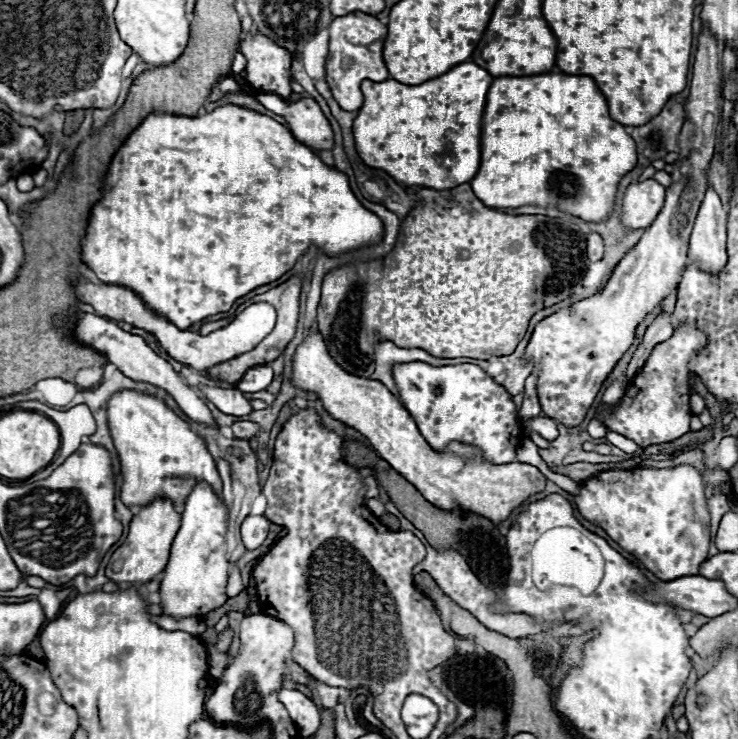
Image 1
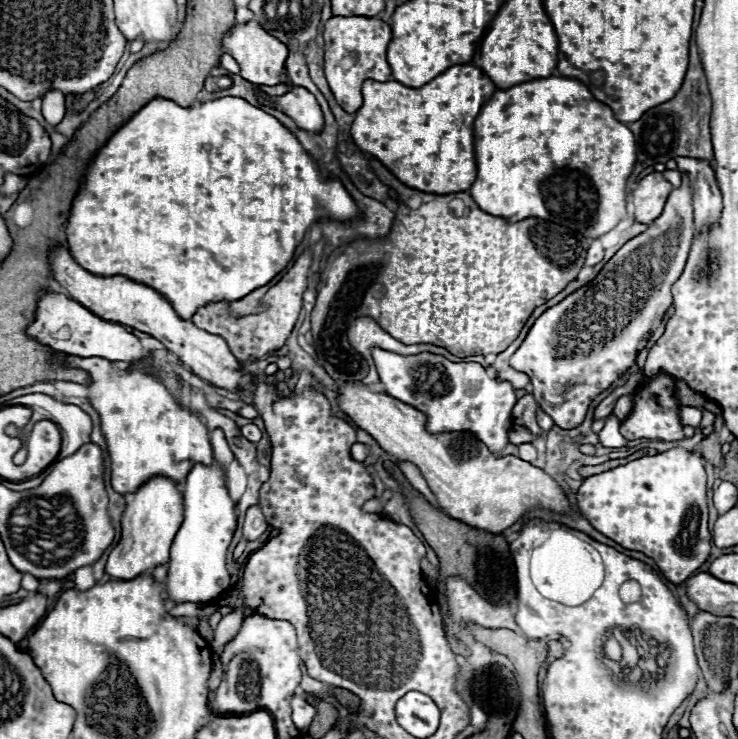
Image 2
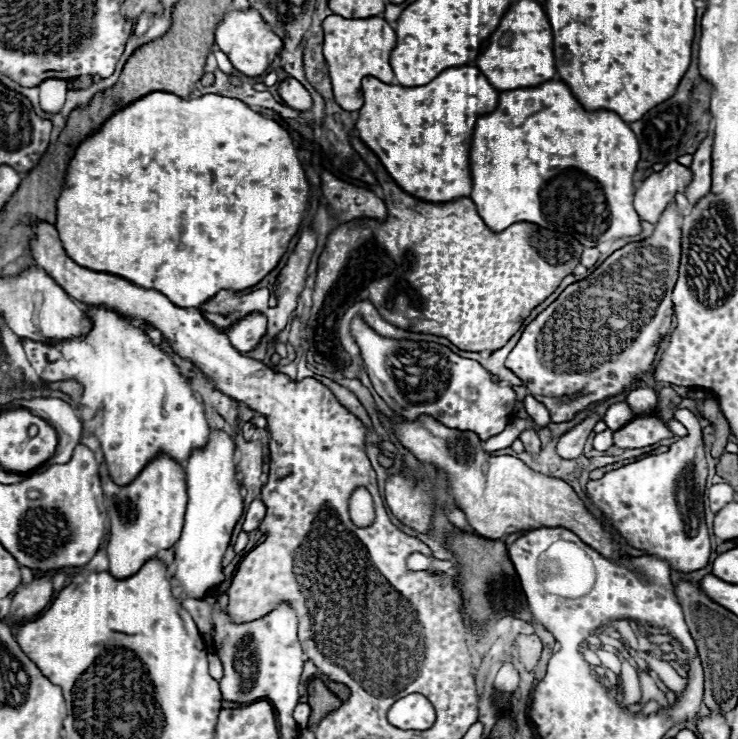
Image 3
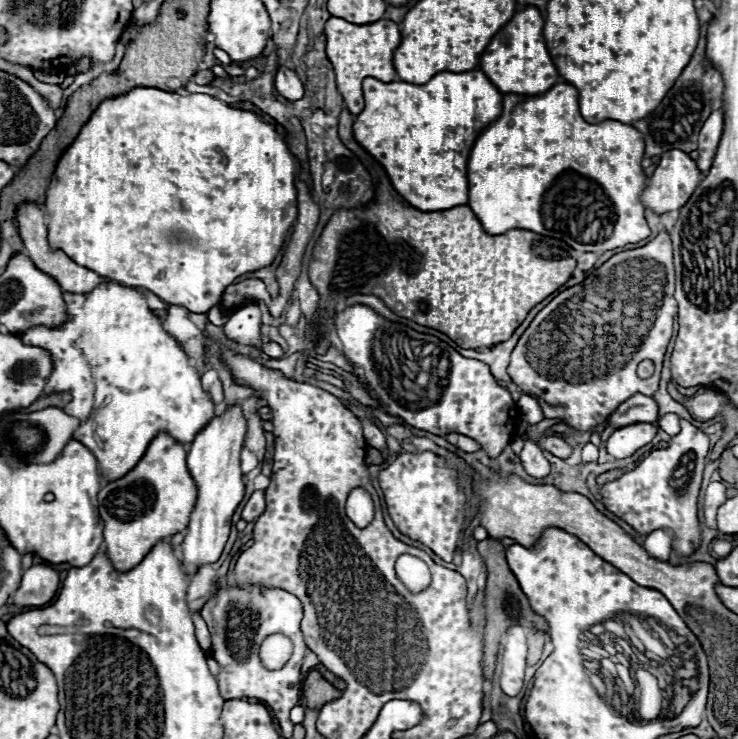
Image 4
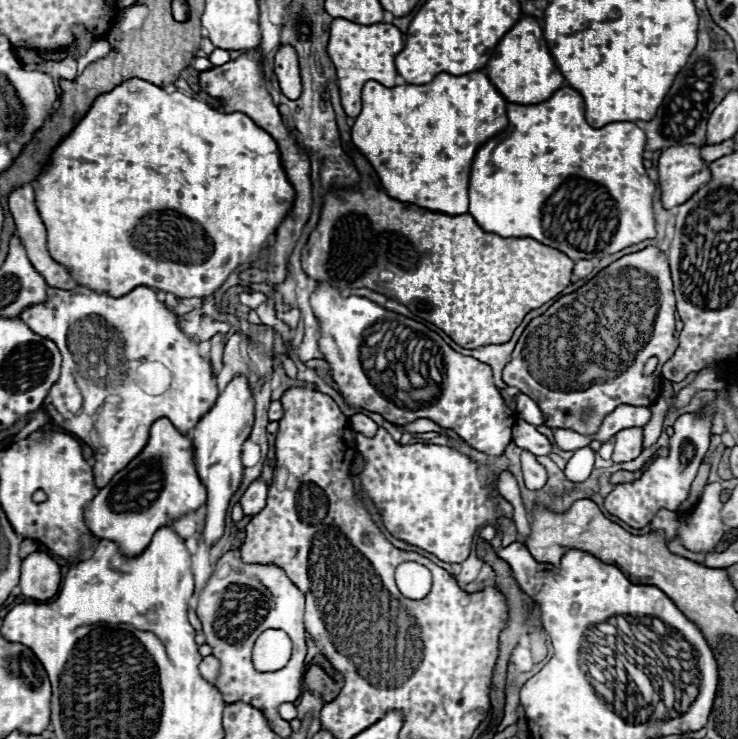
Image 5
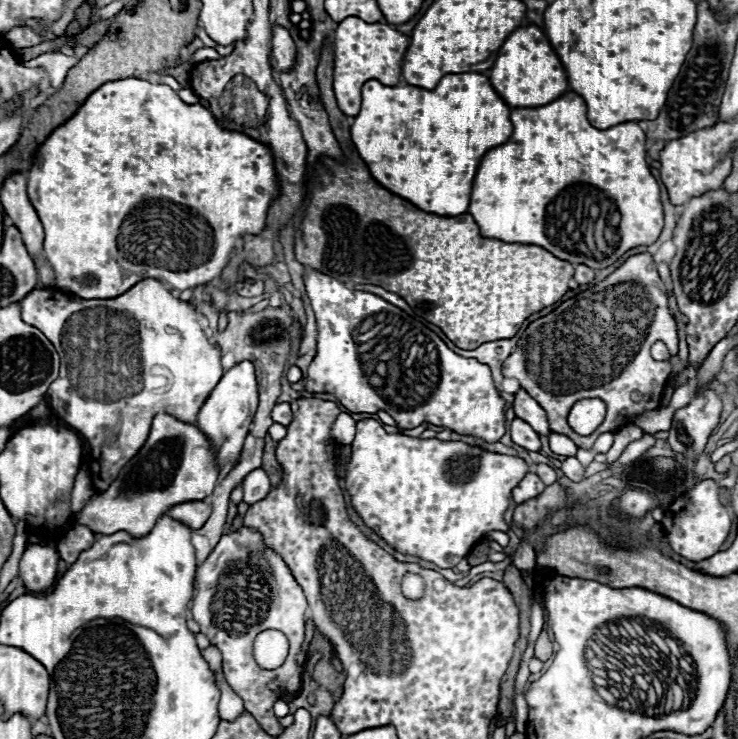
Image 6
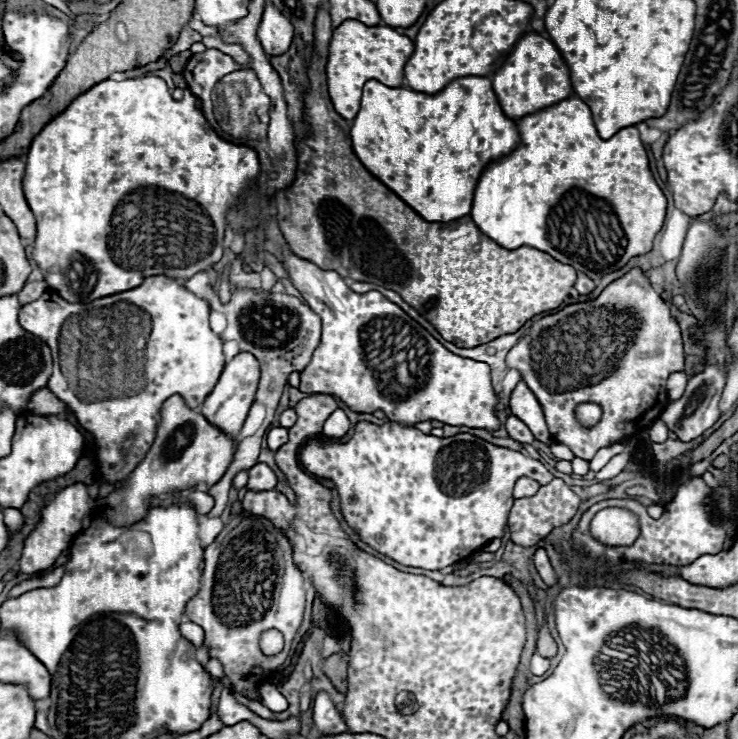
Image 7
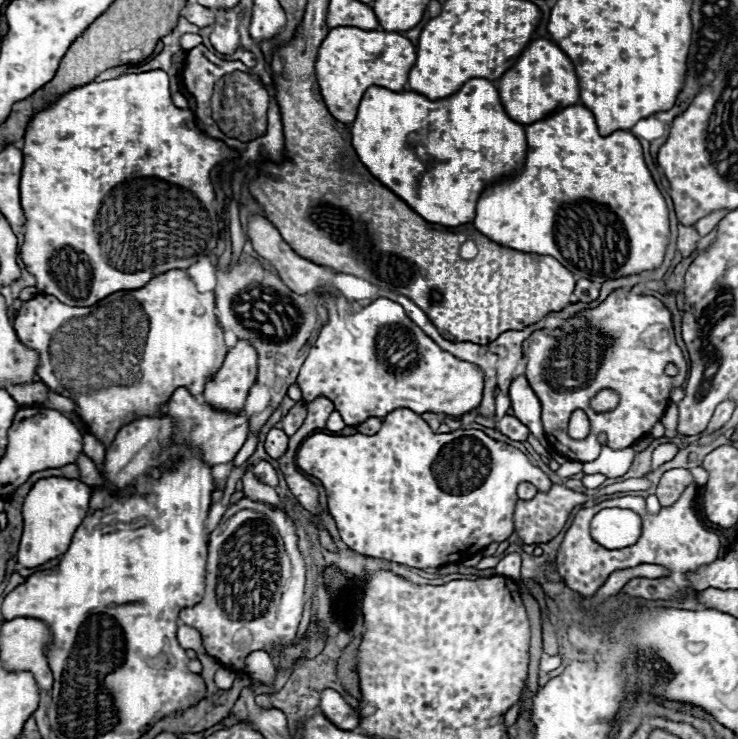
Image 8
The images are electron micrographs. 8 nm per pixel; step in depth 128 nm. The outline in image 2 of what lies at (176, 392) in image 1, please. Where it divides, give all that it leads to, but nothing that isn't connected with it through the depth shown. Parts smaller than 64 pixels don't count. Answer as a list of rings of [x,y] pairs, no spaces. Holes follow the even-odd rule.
[[[46,292],[44,296],[40,296],[36,318],[30,324],[28,334],[58,352],[66,352],[72,356],[82,356],[82,358],[98,356],[98,358],[106,358],[110,362],[124,362],[130,366],[132,364],[150,364],[150,360],[152,360],[150,352],[142,348],[140,340],[134,334],[126,332],[120,324],[94,316],[88,308],[84,308],[82,304],[78,304],[58,292]]]

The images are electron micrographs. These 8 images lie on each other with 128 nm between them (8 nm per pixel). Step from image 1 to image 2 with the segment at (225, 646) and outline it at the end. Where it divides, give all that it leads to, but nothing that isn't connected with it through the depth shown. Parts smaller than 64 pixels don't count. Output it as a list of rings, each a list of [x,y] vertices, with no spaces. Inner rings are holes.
[[[234,610],[232,614],[228,614],[228,616],[224,616],[222,620],[220,620],[220,624],[218,624],[218,628],[214,630],[214,640],[212,640],[212,650],[220,656],[222,652],[224,652],[224,646],[230,642],[230,640],[234,640],[234,636],[236,636],[236,632],[238,632],[242,626],[242,612],[238,612],[238,610]]]

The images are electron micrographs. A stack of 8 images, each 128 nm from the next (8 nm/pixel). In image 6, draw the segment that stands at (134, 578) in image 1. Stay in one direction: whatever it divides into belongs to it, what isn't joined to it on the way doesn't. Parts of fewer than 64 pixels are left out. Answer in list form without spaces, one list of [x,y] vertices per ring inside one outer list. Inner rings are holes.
[[[158,414],[146,444],[120,470],[108,490],[98,494],[96,500],[92,496],[86,502],[80,514],[76,514],[76,524],[88,526],[98,534],[128,532],[132,538],[142,538],[172,506],[204,500],[212,494],[218,476],[220,472],[214,464],[214,452],[206,436],[194,424],[180,422],[170,414]]]

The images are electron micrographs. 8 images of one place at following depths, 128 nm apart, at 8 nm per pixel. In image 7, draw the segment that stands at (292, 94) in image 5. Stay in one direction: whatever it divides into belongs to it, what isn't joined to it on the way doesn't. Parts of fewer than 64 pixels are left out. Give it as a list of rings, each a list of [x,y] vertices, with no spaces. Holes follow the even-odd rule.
[[[266,4],[262,24],[258,28],[258,40],[268,56],[282,56],[292,42],[292,24],[278,14],[272,4]]]

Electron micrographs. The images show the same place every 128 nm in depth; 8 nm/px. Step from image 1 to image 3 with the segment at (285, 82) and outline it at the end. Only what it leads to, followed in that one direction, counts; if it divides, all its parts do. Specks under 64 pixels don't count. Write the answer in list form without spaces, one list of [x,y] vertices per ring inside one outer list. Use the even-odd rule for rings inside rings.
[[[252,8],[244,10],[244,12],[230,10],[216,28],[216,44],[222,52],[228,54],[234,68],[248,78],[264,76],[268,66],[278,58],[278,54],[282,50],[282,40],[272,30],[266,28],[266,22],[262,20],[262,16]]]

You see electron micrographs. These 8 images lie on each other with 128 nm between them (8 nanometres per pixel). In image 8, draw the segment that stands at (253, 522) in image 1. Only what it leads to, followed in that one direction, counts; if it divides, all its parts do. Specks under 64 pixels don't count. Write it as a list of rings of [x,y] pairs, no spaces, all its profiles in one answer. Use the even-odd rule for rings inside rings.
[[[266,460],[254,464],[250,470],[254,472],[254,476],[256,476],[262,484],[266,484],[266,486],[278,486],[278,474],[276,474],[276,470],[274,470]]]

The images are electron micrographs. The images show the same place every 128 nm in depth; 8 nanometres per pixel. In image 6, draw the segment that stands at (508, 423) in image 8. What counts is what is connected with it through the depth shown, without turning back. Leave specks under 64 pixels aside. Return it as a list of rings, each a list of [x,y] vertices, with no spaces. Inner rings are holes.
[[[516,418],[516,420],[512,422],[512,426],[510,426],[510,434],[512,434],[514,444],[522,446],[522,448],[528,450],[528,452],[540,452],[542,444],[540,444],[538,434],[536,434],[526,422],[522,422],[520,418]]]

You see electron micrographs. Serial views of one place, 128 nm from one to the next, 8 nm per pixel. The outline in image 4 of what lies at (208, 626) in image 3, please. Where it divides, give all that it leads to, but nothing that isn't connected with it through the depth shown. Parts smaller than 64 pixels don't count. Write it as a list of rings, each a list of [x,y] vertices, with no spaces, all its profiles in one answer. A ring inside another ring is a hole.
[[[194,612],[192,618],[194,618],[194,624],[196,624],[196,638],[198,638],[202,650],[210,650],[210,632],[208,632],[206,622],[200,618],[200,612]]]

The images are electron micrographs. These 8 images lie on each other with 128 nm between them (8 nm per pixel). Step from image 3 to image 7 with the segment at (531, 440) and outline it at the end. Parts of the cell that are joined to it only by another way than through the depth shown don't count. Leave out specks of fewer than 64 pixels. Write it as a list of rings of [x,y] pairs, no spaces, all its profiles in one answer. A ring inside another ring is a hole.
[[[522,476],[514,486],[514,498],[528,498],[530,494],[536,494],[538,488],[540,488],[540,484],[536,480]]]

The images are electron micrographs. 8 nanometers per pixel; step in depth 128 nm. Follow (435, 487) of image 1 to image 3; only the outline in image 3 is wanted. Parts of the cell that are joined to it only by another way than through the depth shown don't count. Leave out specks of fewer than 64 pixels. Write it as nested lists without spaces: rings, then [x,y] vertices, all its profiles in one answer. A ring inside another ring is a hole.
[[[432,416],[416,420],[388,418],[398,442],[410,450],[418,462],[434,466],[448,482],[448,494],[466,514],[468,524],[484,538],[502,538],[504,534],[540,528],[562,526],[596,548],[606,558],[620,558],[608,530],[586,510],[576,492],[560,478],[552,478],[528,468],[516,456],[490,456],[482,448],[482,440],[468,430],[452,430],[436,422]]]

